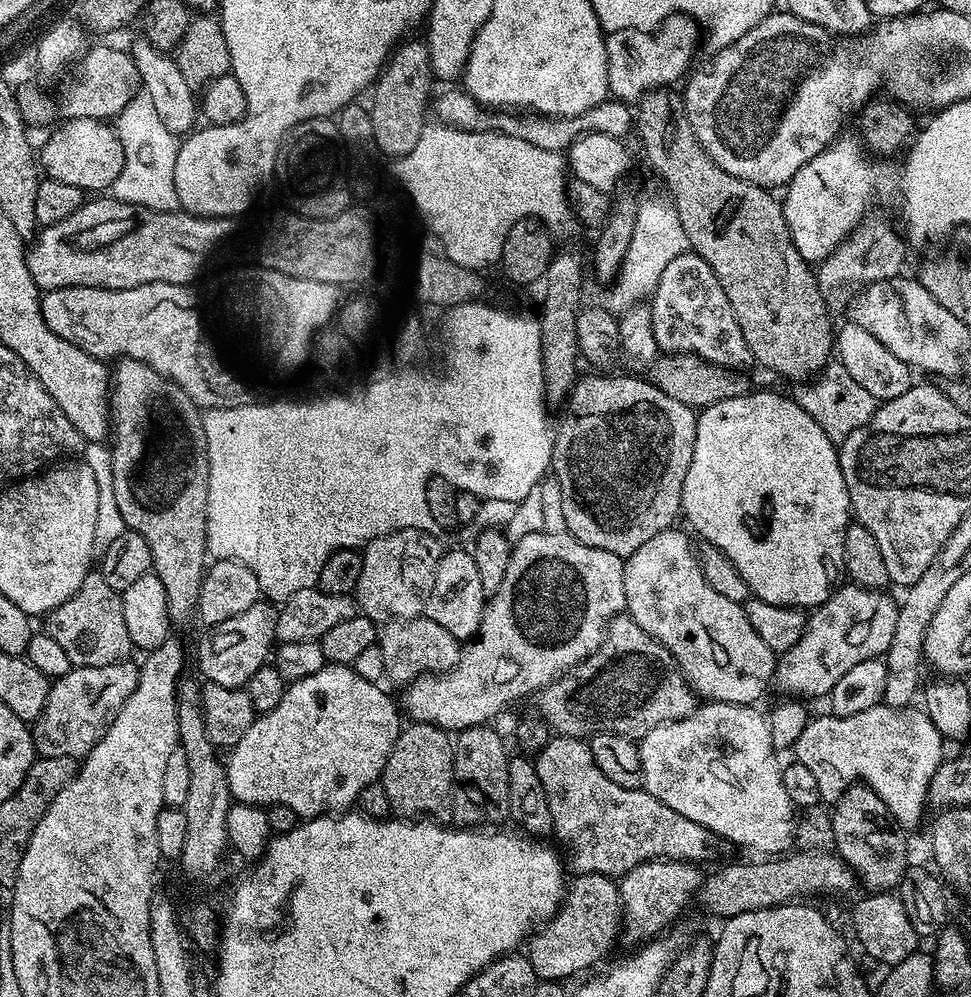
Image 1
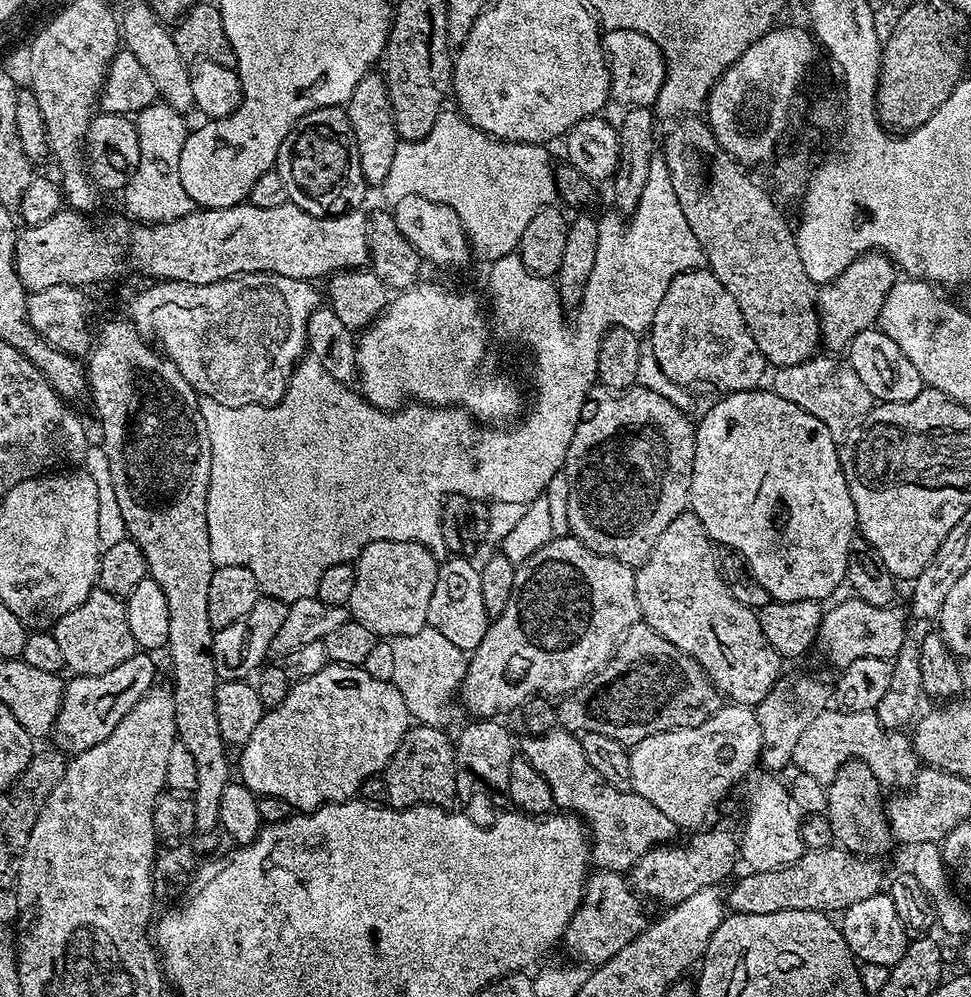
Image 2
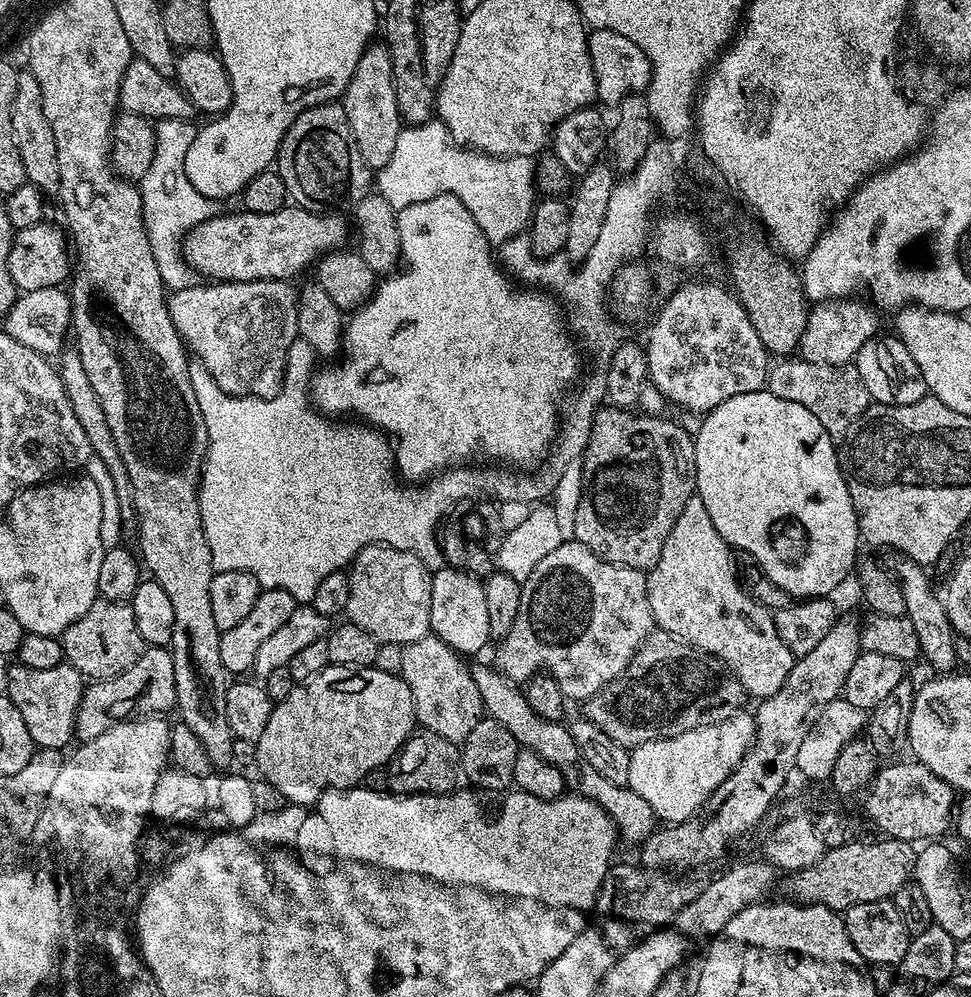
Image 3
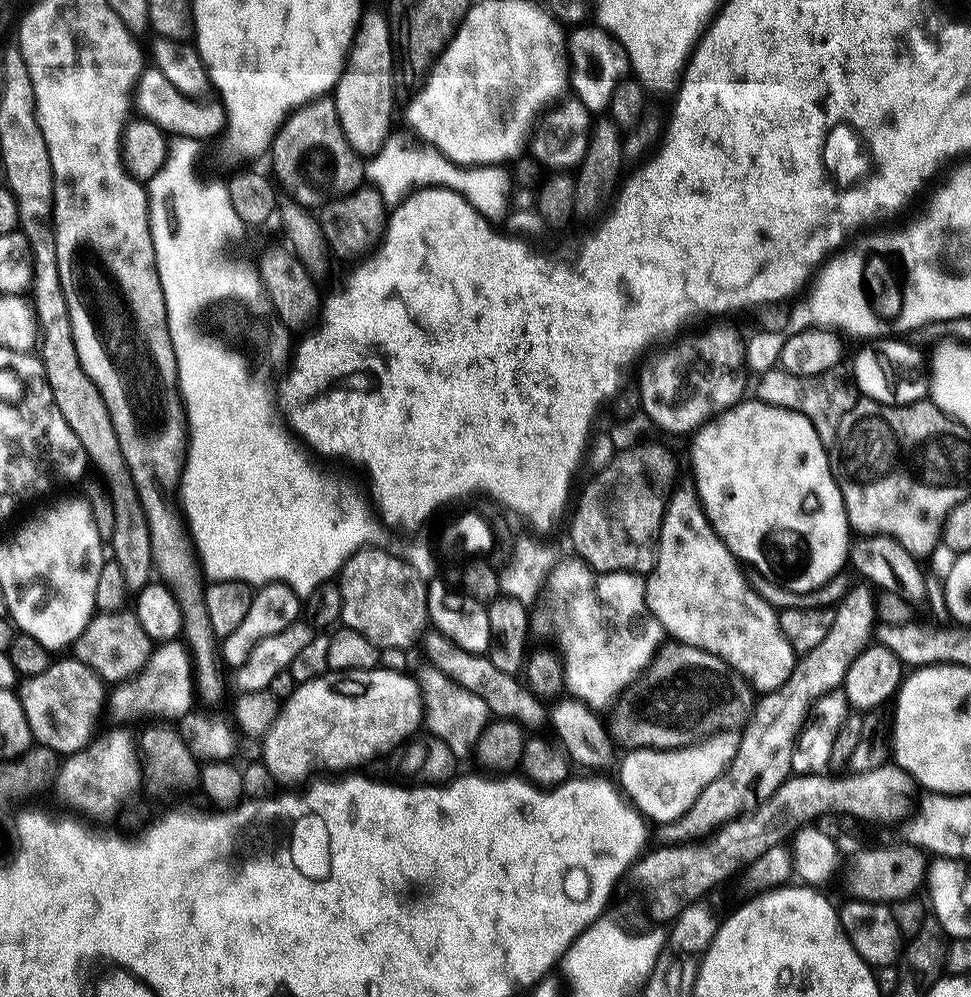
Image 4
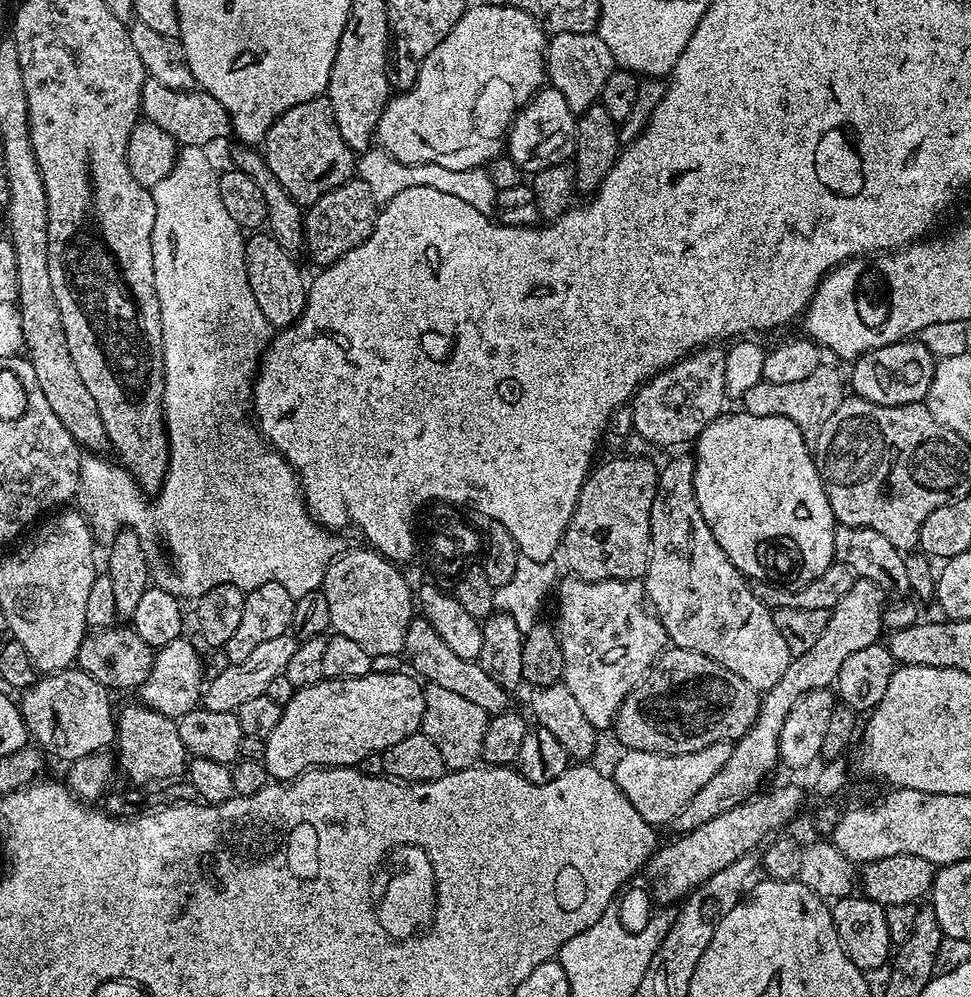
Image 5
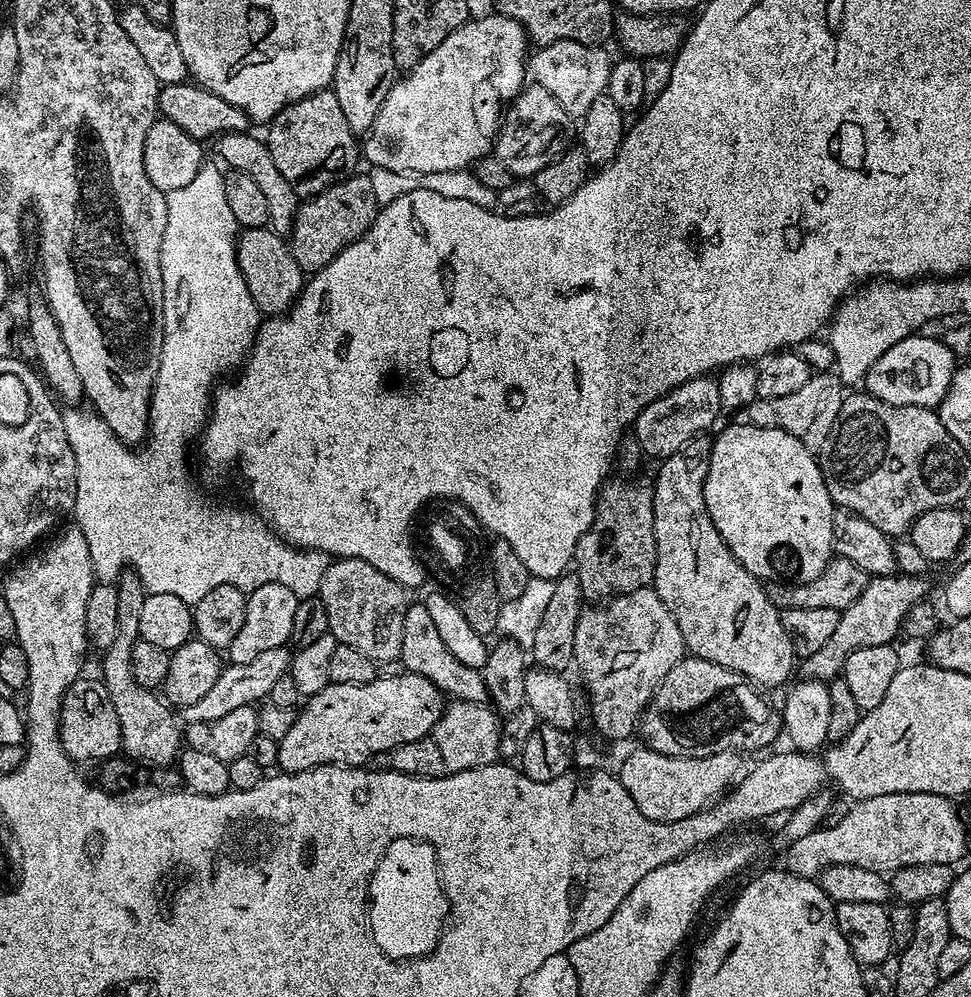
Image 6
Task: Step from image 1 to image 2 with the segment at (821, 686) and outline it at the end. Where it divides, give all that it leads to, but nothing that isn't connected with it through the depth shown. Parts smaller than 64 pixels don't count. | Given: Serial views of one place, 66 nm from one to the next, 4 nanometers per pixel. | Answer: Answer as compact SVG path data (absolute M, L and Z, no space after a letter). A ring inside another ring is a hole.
M847 599L825 611L820 633L816 635L815 651L820 651L836 670L842 670L850 666L850 662L858 662L858 658L864 657L880 657L893 661L904 644L905 613L896 612L895 607L870 606L870 602Z

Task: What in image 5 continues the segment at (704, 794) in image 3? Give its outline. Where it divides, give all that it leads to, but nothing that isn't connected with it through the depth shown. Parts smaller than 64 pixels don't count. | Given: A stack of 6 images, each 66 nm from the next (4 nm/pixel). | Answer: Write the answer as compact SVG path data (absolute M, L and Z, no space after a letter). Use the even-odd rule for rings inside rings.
M725 742L711 744L697 752L687 752L677 756L663 756L661 752L625 751L624 757L616 764L614 779L627 798L642 814L642 818L653 826L667 825L680 811L722 770L726 758L732 752L733 745Z

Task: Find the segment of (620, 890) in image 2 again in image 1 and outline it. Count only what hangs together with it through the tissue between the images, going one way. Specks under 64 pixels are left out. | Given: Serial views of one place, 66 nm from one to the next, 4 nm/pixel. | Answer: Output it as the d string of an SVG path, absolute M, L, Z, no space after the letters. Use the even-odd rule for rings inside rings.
M602 874L577 875L575 879L573 884L571 881L567 885L564 902L556 911L555 916L527 941L526 955L537 981L567 981L567 976L576 976L579 972L594 967L615 946L616 940L618 944L618 937L622 932L622 909L617 881L613 877Z

